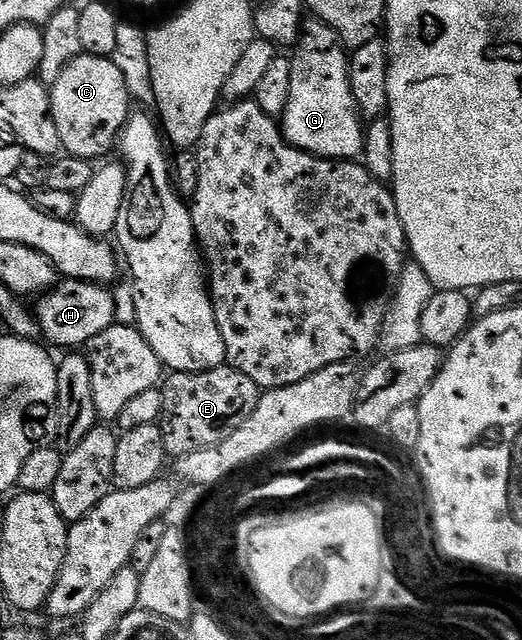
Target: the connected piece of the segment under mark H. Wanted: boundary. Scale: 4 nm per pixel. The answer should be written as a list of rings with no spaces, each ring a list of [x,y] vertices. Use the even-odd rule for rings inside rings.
[[[77,280],[59,281],[58,285],[49,294],[41,295],[37,299],[38,310],[36,309],[36,321],[38,321],[42,329],[42,338],[47,343],[55,342],[58,346],[82,348],[85,347],[88,340],[92,340],[92,336],[97,336],[99,332],[104,332],[104,328],[115,325],[116,318],[114,318],[114,313],[117,312],[118,306],[114,303],[113,296],[106,290],[109,289],[97,282],[80,282]]]

